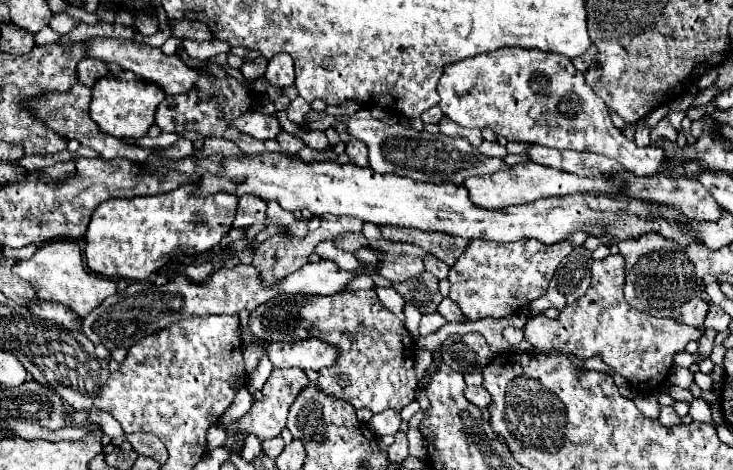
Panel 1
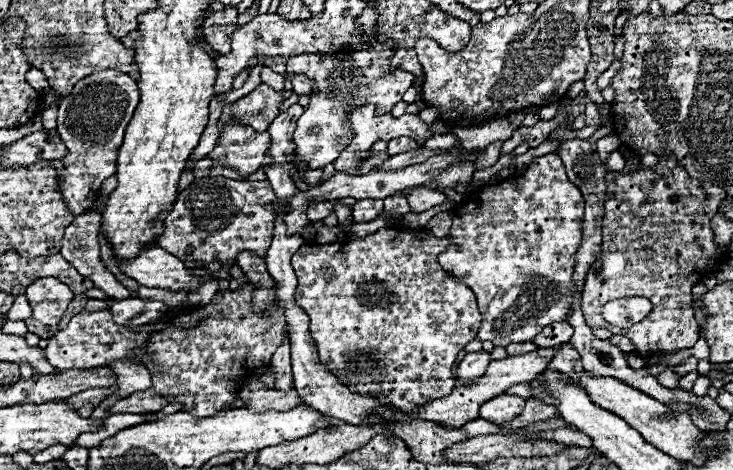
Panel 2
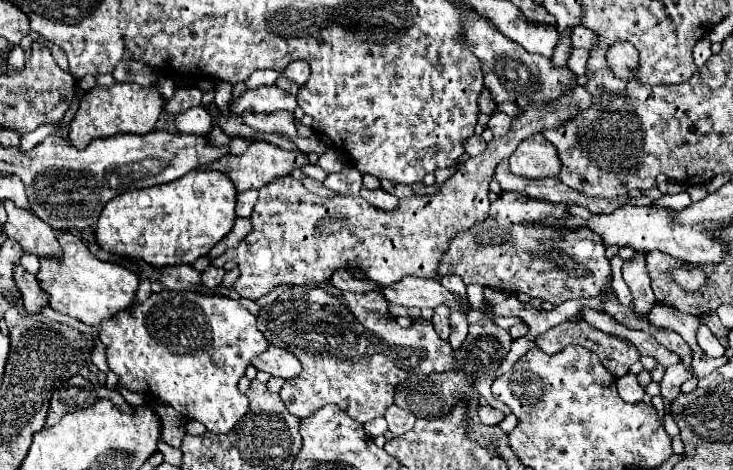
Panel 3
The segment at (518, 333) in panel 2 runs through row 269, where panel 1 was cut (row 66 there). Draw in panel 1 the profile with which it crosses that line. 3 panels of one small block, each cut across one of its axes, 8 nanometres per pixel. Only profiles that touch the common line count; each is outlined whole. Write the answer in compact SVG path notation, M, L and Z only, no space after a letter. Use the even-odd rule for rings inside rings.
M500 48L496 52L478 54L454 64L446 64L442 78L438 82L440 108L442 112L462 124L476 128L492 128L492 132L504 136L506 140L516 142L532 142L544 144L552 148L572 148L572 150L588 150L594 154L604 154L618 160L628 172L636 176L654 176L662 170L664 152L656 146L638 148L632 140L628 140L610 120L608 108L604 100L594 94L594 90L584 82L584 74L572 66L570 58L550 52L524 50L524 48Z

